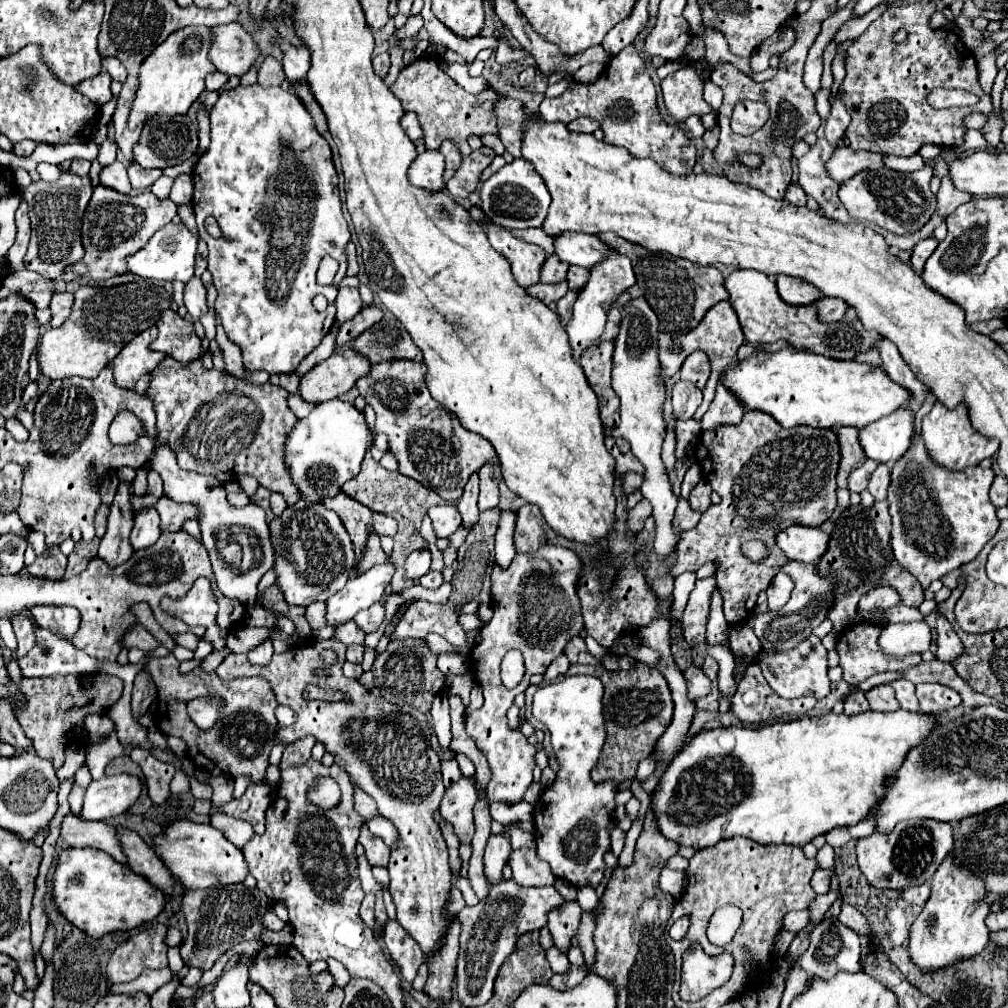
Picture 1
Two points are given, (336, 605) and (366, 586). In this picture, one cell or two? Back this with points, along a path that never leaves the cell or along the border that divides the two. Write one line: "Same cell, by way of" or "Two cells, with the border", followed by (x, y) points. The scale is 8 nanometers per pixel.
Same cell, by way of (351, 597)

